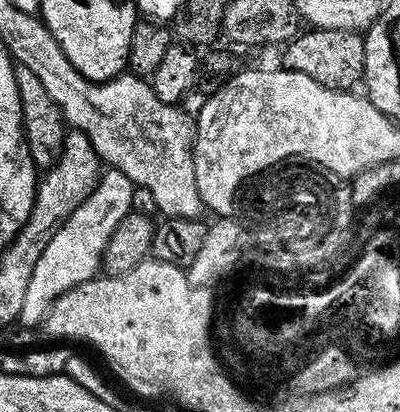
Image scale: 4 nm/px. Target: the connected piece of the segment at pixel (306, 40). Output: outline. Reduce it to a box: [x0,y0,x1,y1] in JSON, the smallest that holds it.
[284,28,365,91]

